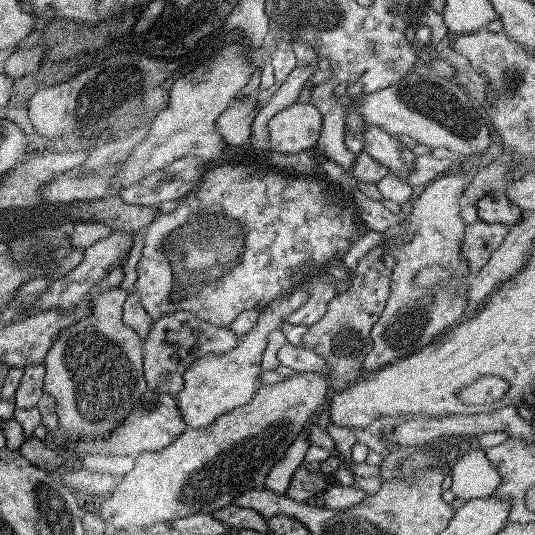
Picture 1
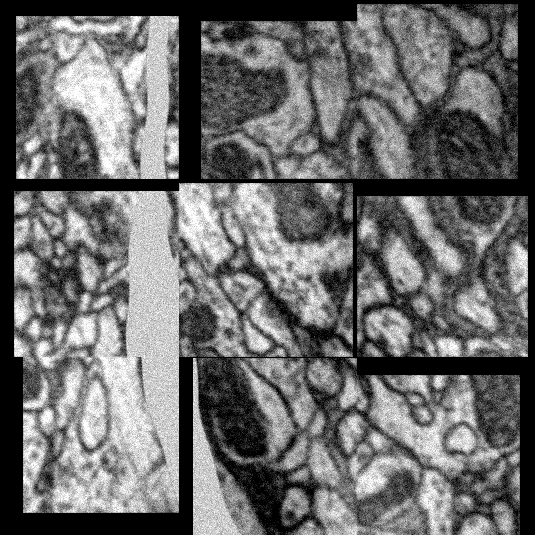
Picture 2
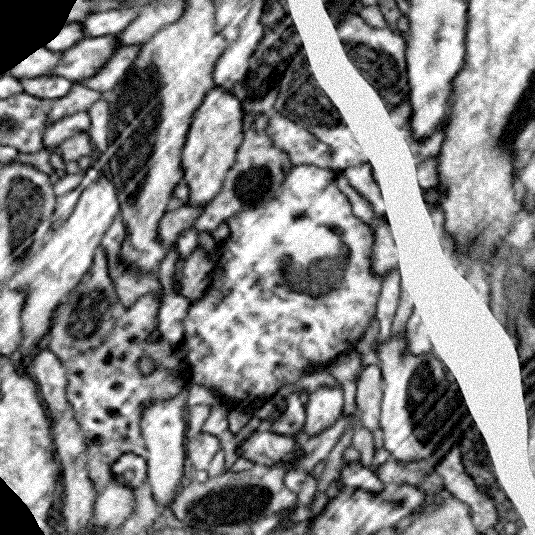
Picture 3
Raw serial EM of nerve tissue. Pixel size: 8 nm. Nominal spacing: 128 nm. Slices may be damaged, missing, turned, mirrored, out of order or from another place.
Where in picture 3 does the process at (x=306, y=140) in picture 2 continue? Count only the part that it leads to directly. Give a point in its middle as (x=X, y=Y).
(x=303, y=148)

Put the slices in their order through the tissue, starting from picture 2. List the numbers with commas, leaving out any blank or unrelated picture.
2, 1, 3

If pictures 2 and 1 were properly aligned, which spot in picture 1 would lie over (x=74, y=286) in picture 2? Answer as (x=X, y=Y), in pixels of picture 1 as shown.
(x=326, y=447)

